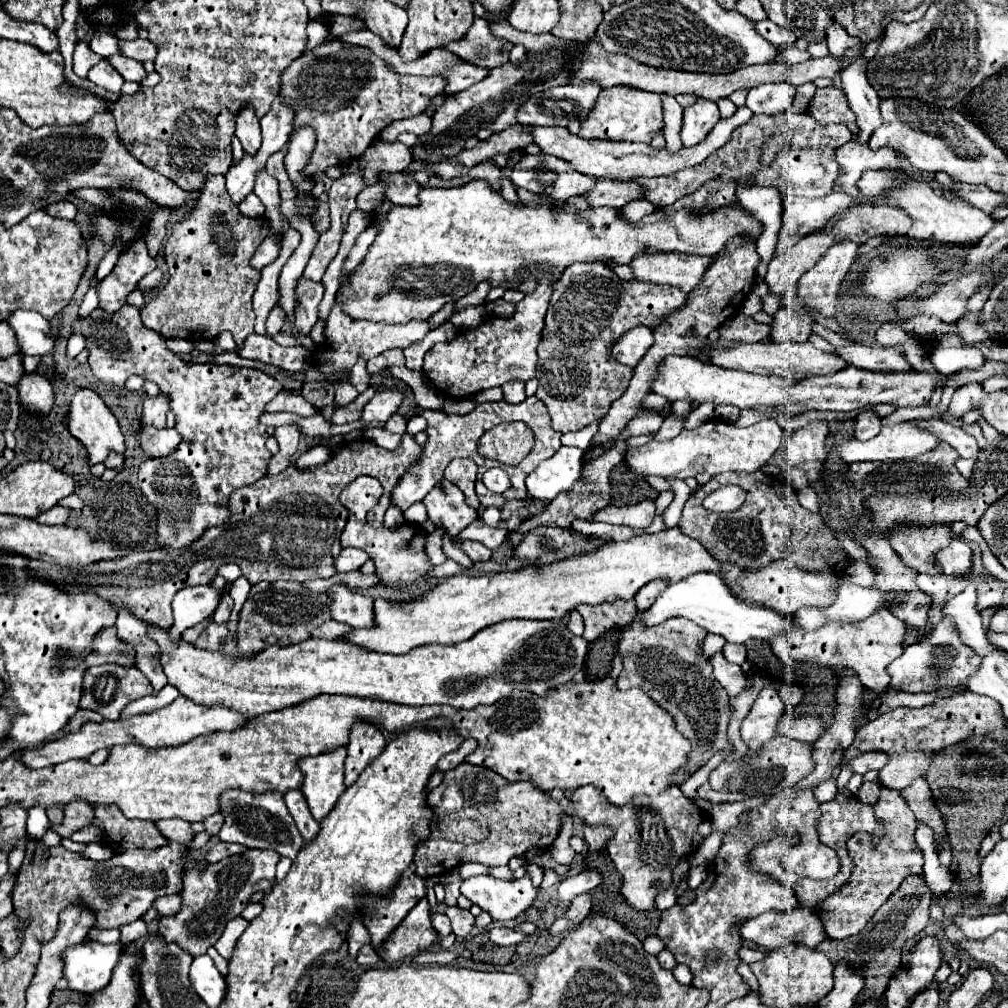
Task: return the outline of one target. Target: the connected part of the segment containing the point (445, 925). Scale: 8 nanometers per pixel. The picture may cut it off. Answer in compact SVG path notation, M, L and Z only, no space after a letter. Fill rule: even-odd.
M433 913L431 921L433 921L433 929L437 931L437 935L439 935L439 937L447 937L447 935L451 935L451 933L453 933L453 929L451 929L451 921L449 921L449 917L447 917L447 915Z

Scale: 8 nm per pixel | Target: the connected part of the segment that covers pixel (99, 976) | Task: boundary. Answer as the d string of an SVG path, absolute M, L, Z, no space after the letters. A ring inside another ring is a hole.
M81 941L61 953L63 979L69 989L79 993L95 993L107 987L113 967L121 955L121 943L103 945L93 941Z

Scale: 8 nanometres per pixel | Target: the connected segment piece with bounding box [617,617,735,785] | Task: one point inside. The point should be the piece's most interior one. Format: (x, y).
(666, 660)

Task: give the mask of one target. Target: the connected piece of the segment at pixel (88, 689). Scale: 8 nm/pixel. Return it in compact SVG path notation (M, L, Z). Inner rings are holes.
M99 665L99 667L89 667L83 679L83 695L81 695L81 709L91 709L101 713L105 719L119 719L121 711L127 707L127 703L141 699L145 695L151 695L153 687L145 675L137 667L121 667L121 665Z

